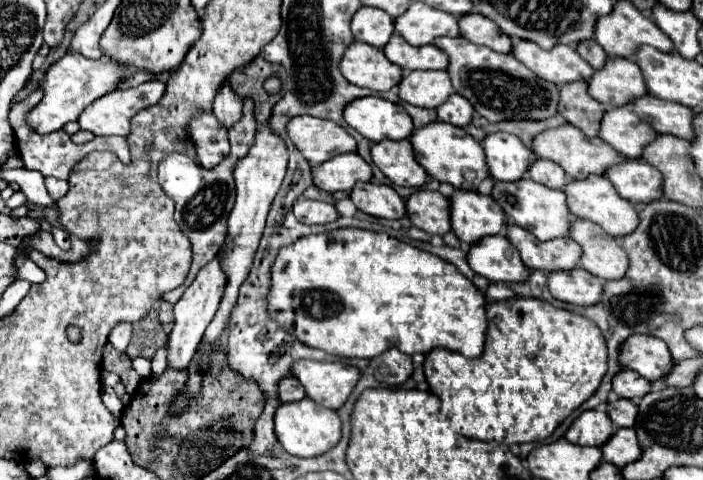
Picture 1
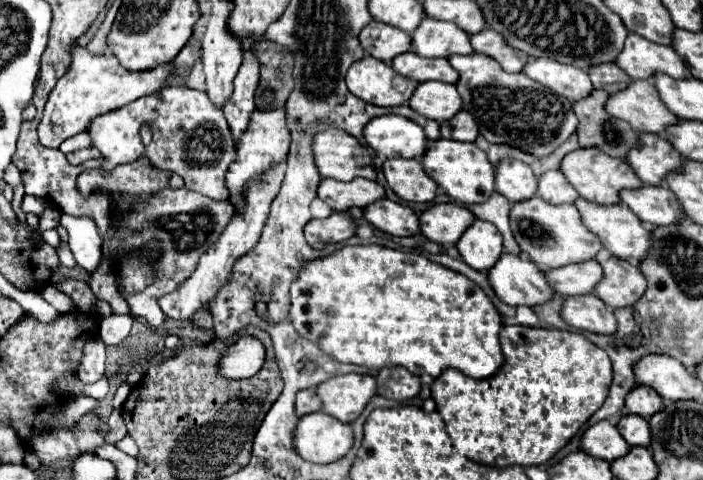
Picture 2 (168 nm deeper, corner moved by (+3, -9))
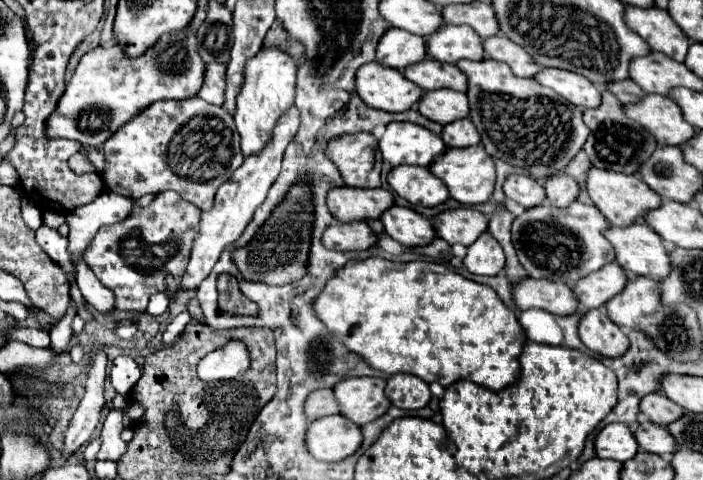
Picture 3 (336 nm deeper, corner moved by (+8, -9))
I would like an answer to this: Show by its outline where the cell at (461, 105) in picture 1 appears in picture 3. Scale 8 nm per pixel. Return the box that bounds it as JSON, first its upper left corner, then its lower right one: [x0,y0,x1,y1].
[442,118,480,148]

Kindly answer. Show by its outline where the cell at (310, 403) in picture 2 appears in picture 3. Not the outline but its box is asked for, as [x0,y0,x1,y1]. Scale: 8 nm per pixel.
[304,390,340,420]

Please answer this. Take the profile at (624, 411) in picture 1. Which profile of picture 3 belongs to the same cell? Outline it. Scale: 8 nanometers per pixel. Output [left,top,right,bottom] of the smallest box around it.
[634,422,678,454]

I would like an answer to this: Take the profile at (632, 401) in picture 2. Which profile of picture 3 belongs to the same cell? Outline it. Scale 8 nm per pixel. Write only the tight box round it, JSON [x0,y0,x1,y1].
[640,392,686,426]

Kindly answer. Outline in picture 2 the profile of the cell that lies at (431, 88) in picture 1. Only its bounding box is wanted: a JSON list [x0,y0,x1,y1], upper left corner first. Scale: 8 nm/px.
[409,80,461,122]

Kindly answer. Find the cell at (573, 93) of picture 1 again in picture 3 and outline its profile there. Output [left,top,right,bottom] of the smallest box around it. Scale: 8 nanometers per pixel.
[584,92,656,174]

